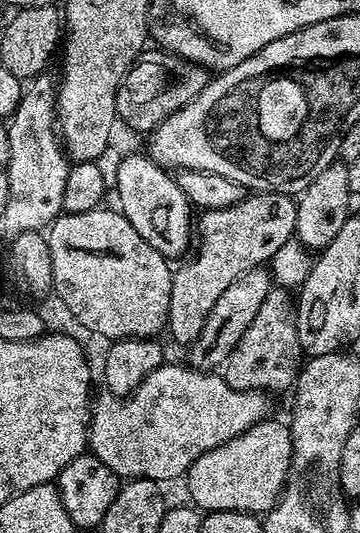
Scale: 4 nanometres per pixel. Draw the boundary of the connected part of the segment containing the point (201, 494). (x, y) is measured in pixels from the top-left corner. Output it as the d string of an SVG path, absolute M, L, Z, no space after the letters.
M268 419L249 427L249 431L237 435L235 439L229 439L229 443L221 443L221 447L205 451L201 459L191 464L185 474L187 493L191 496L190 504L200 511L241 511L266 515L283 494L287 476L291 474L291 456L294 450L290 424L283 422L282 425L279 421Z

